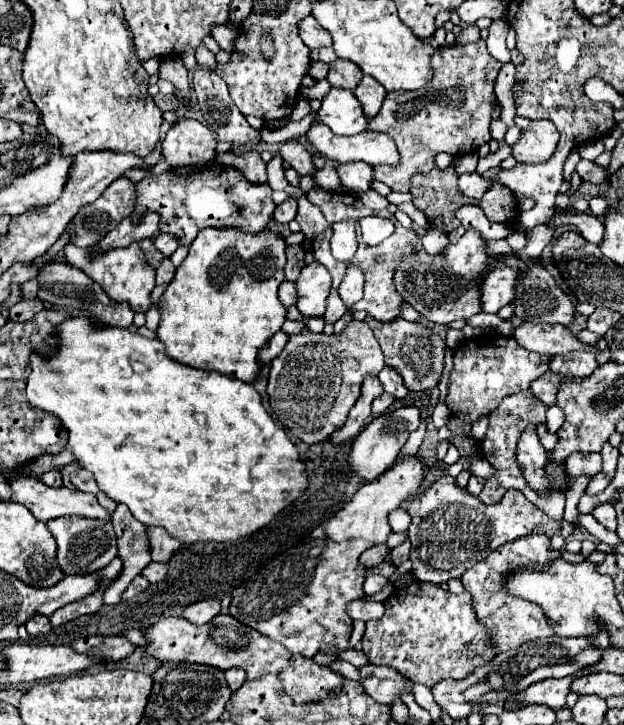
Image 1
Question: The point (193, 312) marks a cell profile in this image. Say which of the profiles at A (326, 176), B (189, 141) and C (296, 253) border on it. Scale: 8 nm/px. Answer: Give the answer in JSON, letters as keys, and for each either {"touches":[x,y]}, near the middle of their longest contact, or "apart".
{"A":"apart","B":"apart","C":{"touches":[285,262]}}

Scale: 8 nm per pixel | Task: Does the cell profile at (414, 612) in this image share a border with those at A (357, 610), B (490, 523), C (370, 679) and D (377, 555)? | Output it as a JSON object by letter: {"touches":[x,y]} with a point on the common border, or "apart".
{"A":{"touches":[382,615]},"B":{"touches":[427,581]},"C":{"touches":[394,668]},"D":"apart"}

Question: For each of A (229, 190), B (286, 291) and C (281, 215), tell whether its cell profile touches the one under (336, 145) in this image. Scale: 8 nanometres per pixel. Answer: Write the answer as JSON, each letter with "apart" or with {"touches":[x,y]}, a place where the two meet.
{"A":"apart","B":"apart","C":"apart"}

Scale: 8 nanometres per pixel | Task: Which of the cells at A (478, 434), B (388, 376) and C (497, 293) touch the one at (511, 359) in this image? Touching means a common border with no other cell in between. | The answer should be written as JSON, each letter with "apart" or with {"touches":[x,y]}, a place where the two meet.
{"A":{"touches":[479,418]},"B":"apart","C":"apart"}

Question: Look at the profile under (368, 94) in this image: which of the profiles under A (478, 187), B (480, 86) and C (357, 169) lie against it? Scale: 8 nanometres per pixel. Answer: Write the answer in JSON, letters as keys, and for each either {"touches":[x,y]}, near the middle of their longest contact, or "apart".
{"A":"apart","B":{"touches":[380,107]},"C":"apart"}

